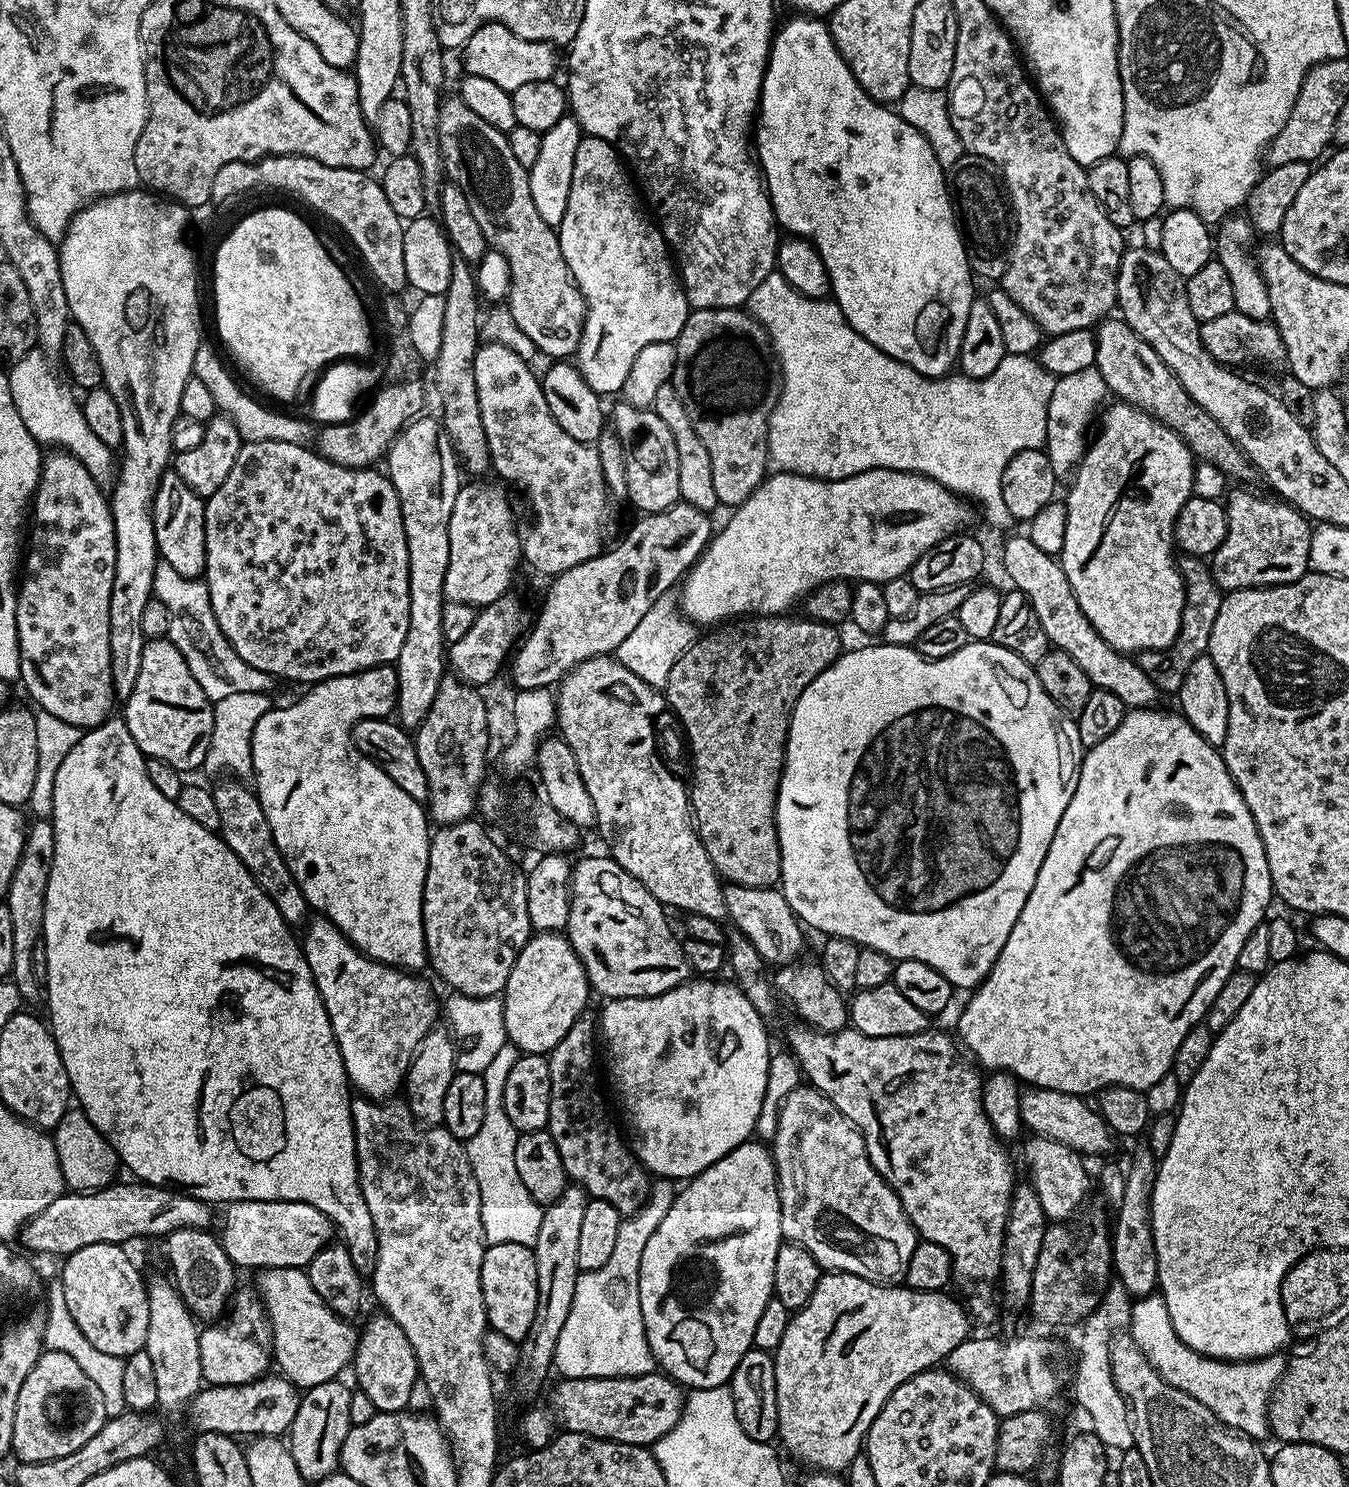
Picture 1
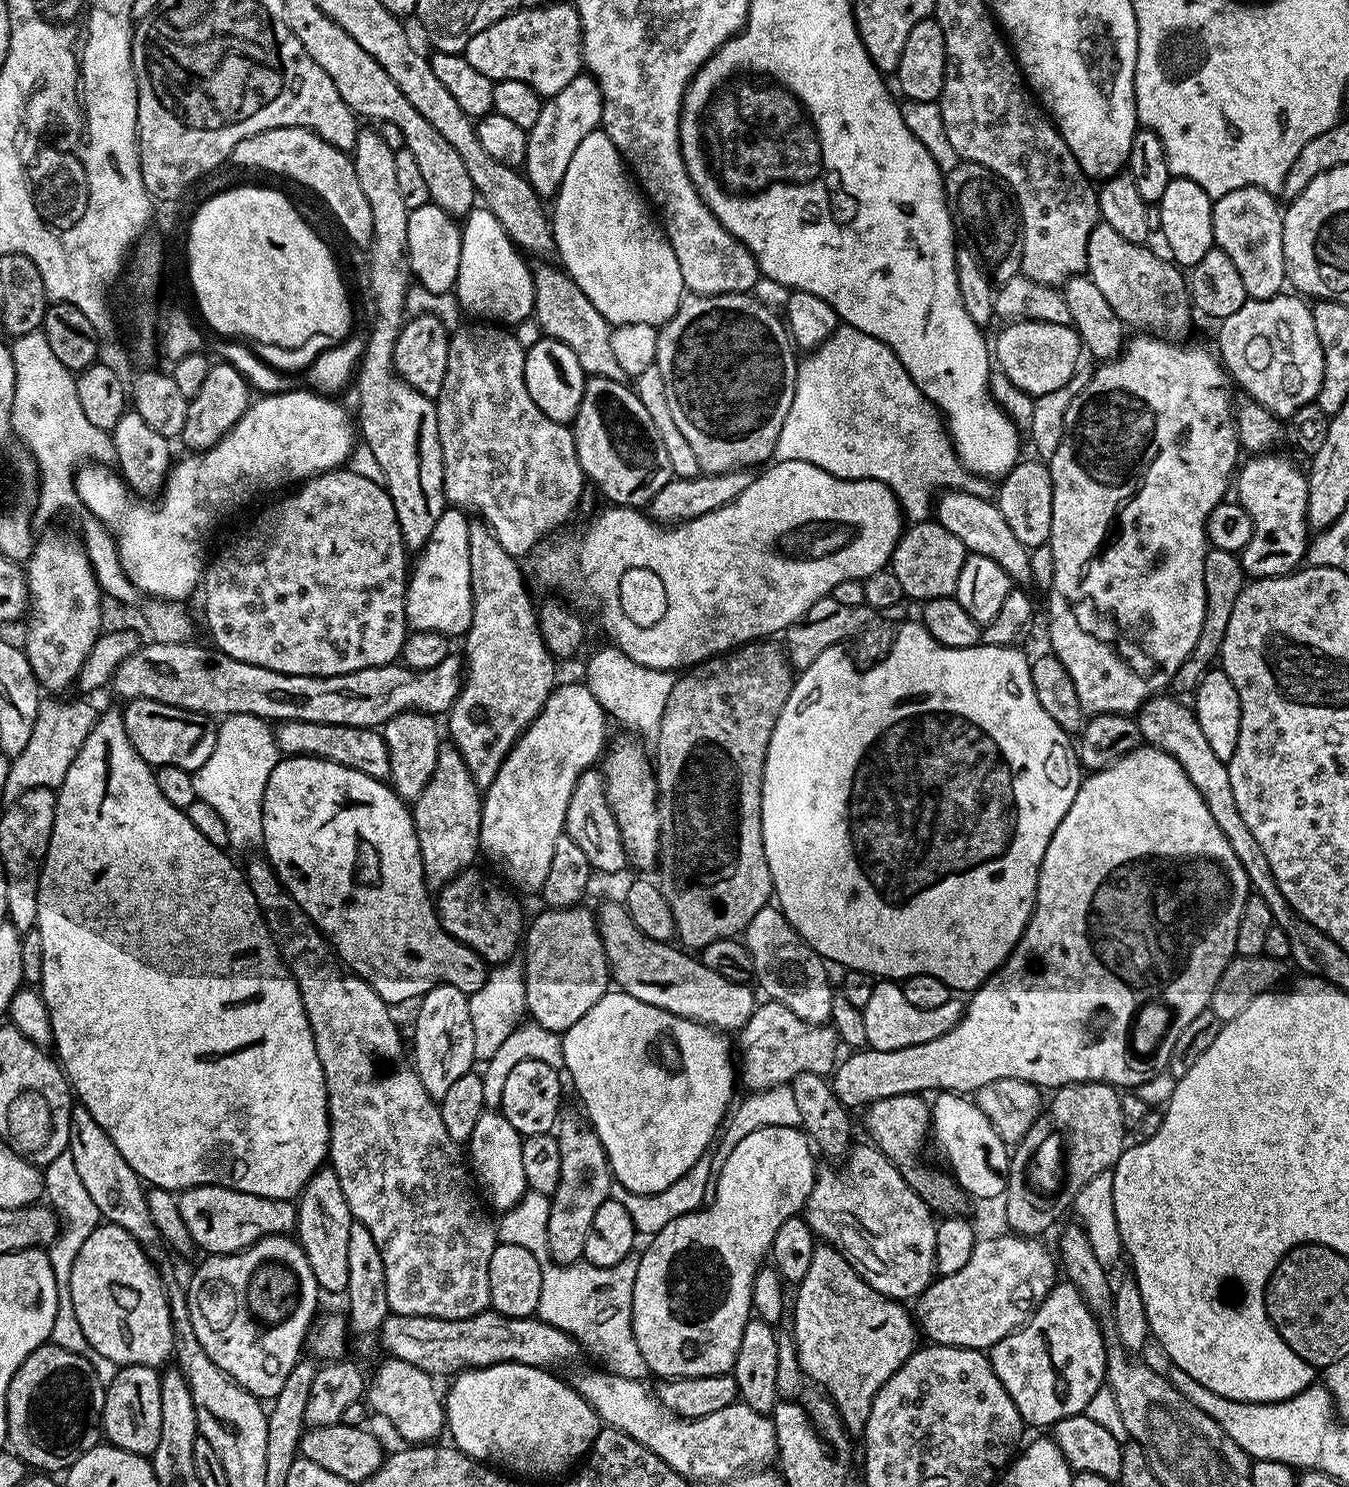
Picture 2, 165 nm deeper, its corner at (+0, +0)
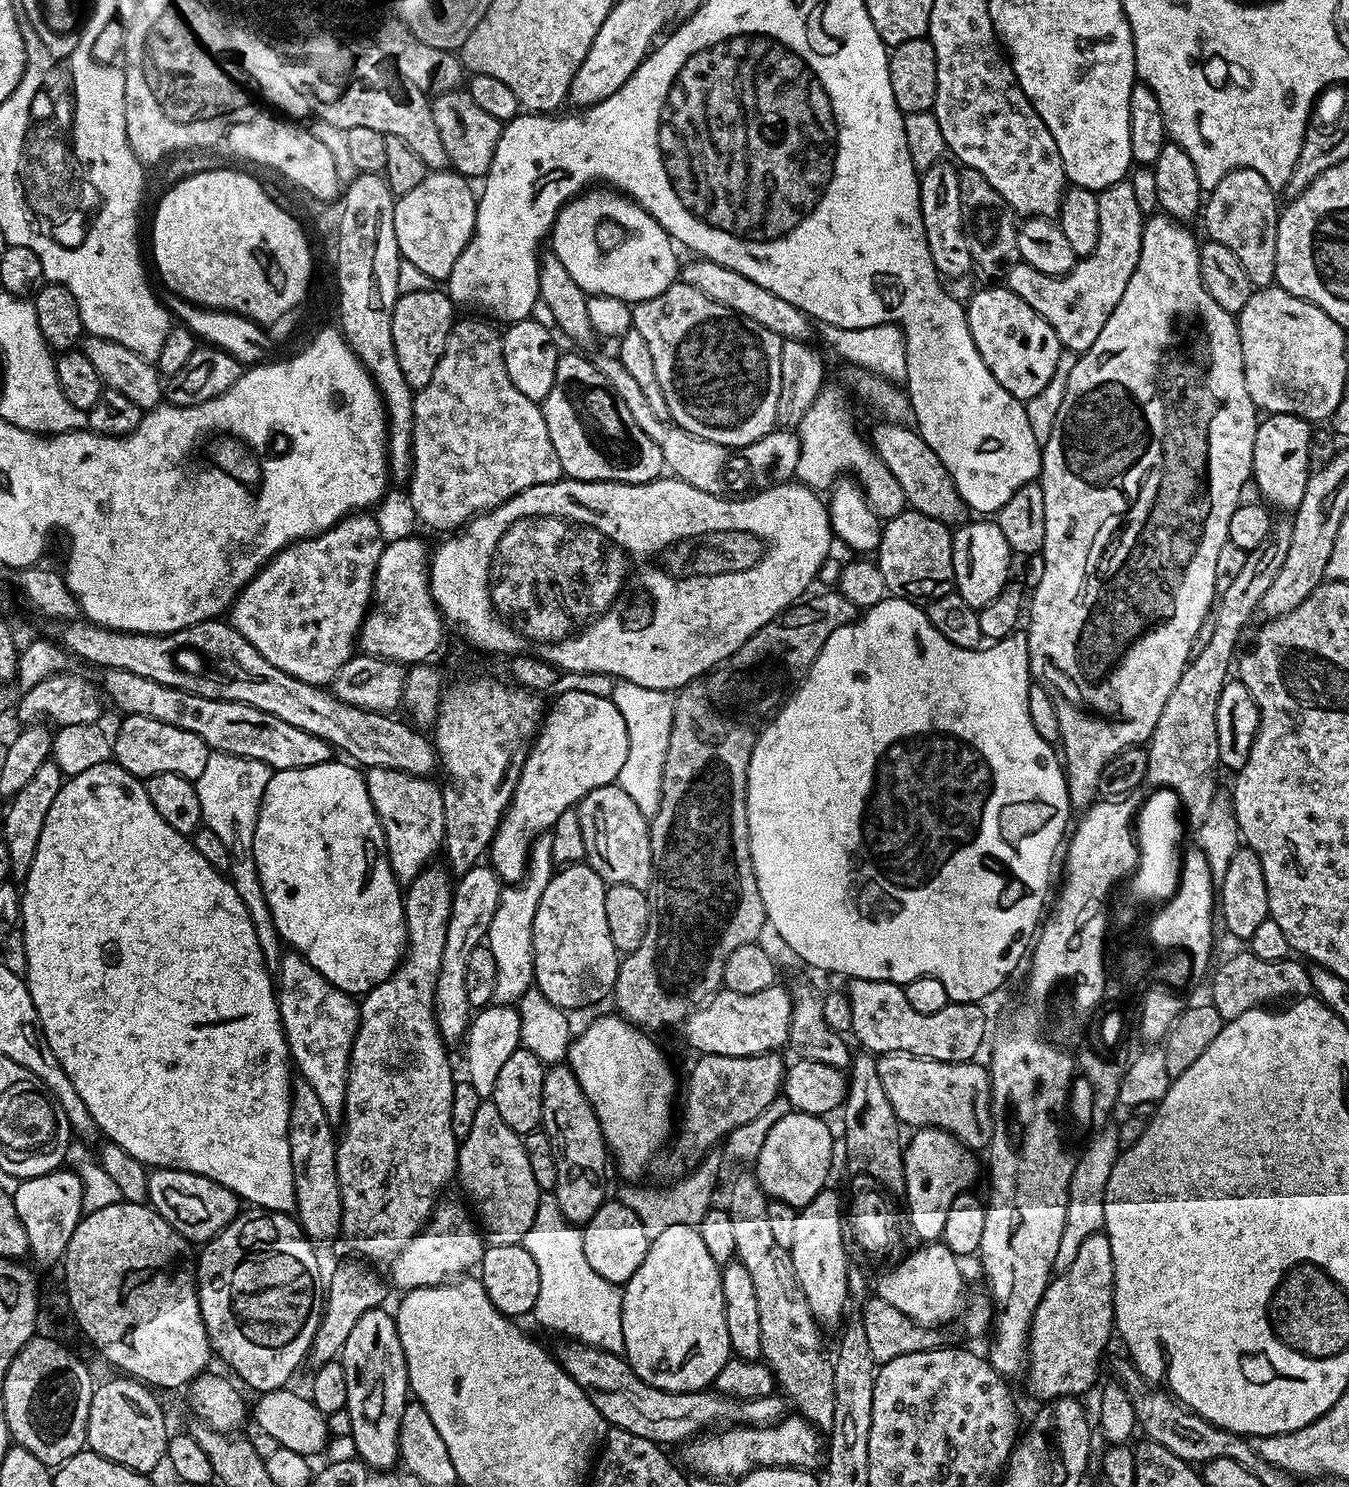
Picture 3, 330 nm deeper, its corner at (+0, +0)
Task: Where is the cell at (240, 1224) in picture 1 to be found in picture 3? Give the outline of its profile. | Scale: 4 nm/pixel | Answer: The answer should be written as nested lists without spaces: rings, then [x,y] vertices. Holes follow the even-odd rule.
[[[152,1168],[149,1171],[147,1203],[171,1228],[178,1230],[178,1234],[190,1242],[211,1240],[242,1211],[240,1197],[226,1190],[226,1186],[181,1168]]]

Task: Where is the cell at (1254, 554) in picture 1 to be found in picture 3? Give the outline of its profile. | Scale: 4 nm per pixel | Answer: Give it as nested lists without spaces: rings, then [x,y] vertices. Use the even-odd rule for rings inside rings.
[[[1277,412],[1265,415],[1257,423],[1251,479],[1254,484],[1256,480],[1257,490],[1265,496],[1263,499],[1273,509],[1294,510],[1302,502],[1302,494],[1306,494],[1306,482],[1310,475],[1307,447],[1310,446],[1313,429],[1313,425],[1301,416]]]

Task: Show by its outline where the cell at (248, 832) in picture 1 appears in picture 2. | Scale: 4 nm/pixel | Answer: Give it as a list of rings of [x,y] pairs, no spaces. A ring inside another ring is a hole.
[[[256,855],[249,862],[248,868],[246,864],[248,885],[250,890],[254,890],[254,898],[262,910],[264,921],[268,924],[268,929],[278,946],[280,955],[284,957],[284,965],[288,967],[298,986],[298,994],[302,994],[302,1006],[306,1006],[306,1018],[310,1022],[310,1030],[314,1034],[318,1062],[322,1062],[322,1074],[328,1095],[328,1125],[330,1126],[328,1160],[334,1174],[338,1174],[338,1182],[342,1182],[342,1194],[346,1194],[346,1202],[352,1211],[353,1221],[366,1226],[366,1230],[370,1230],[370,1234],[374,1237],[374,1243],[378,1246],[378,1254],[382,1254],[382,1266],[386,1266],[386,1298],[389,1309],[398,1316],[429,1316],[439,1320],[461,1320],[470,1318],[479,1312],[489,1311],[490,1254],[494,1254],[498,1243],[496,1224],[484,1213],[486,1208],[474,1187],[473,1174],[466,1163],[465,1153],[457,1140],[450,1138],[450,1133],[446,1131],[439,1103],[431,1100],[426,1094],[426,1086],[422,1086],[422,1078],[418,1078],[415,1067],[411,1063],[404,1064],[406,1044],[405,1041],[404,1044],[400,1041],[400,1032],[396,1029],[395,1018],[392,1017],[393,1009],[366,981],[345,967],[332,945],[328,943],[328,939],[323,936],[320,929],[316,927],[316,923],[306,914],[306,910],[302,910],[302,906],[298,906],[298,902],[294,902],[292,895],[284,889],[270,861],[263,855]]]

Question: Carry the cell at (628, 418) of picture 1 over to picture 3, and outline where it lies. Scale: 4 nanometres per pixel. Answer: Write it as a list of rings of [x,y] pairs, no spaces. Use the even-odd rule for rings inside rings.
[[[567,351],[560,355],[558,370],[554,370],[554,386],[550,388],[550,394],[543,400],[542,407],[546,418],[546,430],[550,430],[550,442],[554,442],[554,454],[558,454],[560,471],[567,479],[581,480],[582,482],[614,482],[615,484],[645,484],[651,480],[661,479],[662,473],[665,471],[662,450],[658,450],[658,446],[654,446],[654,442],[650,442],[649,436],[639,428],[638,422],[634,422],[634,417],[630,415],[628,407],[622,403],[622,398],[618,398],[618,394],[614,394],[610,382],[606,382],[606,378],[599,372],[591,359],[587,360],[584,356],[575,356],[574,353]]]

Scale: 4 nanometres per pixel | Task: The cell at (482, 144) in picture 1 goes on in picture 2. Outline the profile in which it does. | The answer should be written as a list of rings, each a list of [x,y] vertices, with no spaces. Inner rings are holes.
[[[548,262],[537,264],[540,265],[535,265],[532,273],[534,282],[532,311],[534,318],[540,324],[541,333],[547,339],[557,340],[570,346],[570,350],[574,350],[582,370],[588,376],[624,380],[624,371],[622,366],[618,366],[618,358],[614,354],[612,345],[613,325],[609,324],[606,318],[602,318],[602,314],[598,314],[594,302],[590,302],[590,298],[582,294],[582,290],[568,277],[567,272],[559,267],[551,268]]]

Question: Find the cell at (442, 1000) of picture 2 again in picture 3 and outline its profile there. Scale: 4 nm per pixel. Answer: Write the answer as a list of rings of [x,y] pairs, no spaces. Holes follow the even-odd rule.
[[[487,863],[476,864],[455,881],[450,906],[450,922],[446,922],[446,947],[442,950],[442,970],[438,974],[438,986],[434,990],[434,1014],[436,1025],[445,1045],[459,1045],[467,1037],[470,1017],[474,1009],[466,994],[466,970],[470,966],[470,954],[485,943],[494,910],[498,910],[502,881]]]

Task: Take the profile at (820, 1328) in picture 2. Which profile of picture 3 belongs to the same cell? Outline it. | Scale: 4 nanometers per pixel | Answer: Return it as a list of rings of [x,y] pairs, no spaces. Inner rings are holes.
[[[832,1186],[824,1187],[810,1203],[796,1213],[794,1246],[790,1250],[794,1274],[798,1274],[802,1294],[806,1294],[806,1302],[810,1302],[812,1316],[821,1326],[836,1323],[839,1325],[845,1315],[844,1303],[850,1300],[847,1290],[847,1266],[850,1256],[843,1249],[844,1227],[846,1224],[842,1219],[842,1198],[839,1198]]]

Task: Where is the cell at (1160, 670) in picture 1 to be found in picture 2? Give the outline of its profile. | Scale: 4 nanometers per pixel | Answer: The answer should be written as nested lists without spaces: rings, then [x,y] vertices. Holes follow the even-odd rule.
[[[1209,547],[1204,567],[1204,581],[1206,582],[1206,614],[1202,622],[1202,634],[1198,634],[1198,642],[1194,646],[1194,650],[1184,659],[1182,666],[1178,666],[1178,670],[1174,674],[1171,687],[1177,688],[1177,690],[1175,689],[1177,693],[1195,693],[1200,679],[1207,674],[1209,668],[1217,663],[1222,638],[1226,634],[1226,625],[1230,622],[1230,614],[1234,614],[1234,602],[1238,602],[1238,594],[1242,594],[1246,583],[1239,555]]]

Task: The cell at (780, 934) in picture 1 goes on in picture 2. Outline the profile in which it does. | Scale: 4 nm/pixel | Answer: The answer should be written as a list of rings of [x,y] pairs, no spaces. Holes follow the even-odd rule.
[[[779,907],[758,910],[758,914],[750,918],[742,939],[754,958],[755,979],[758,984],[760,980],[767,999],[782,1002],[782,1006],[794,1010],[798,1018],[813,1026],[824,1026],[831,1021],[834,984],[828,981],[826,961],[801,940]]]

